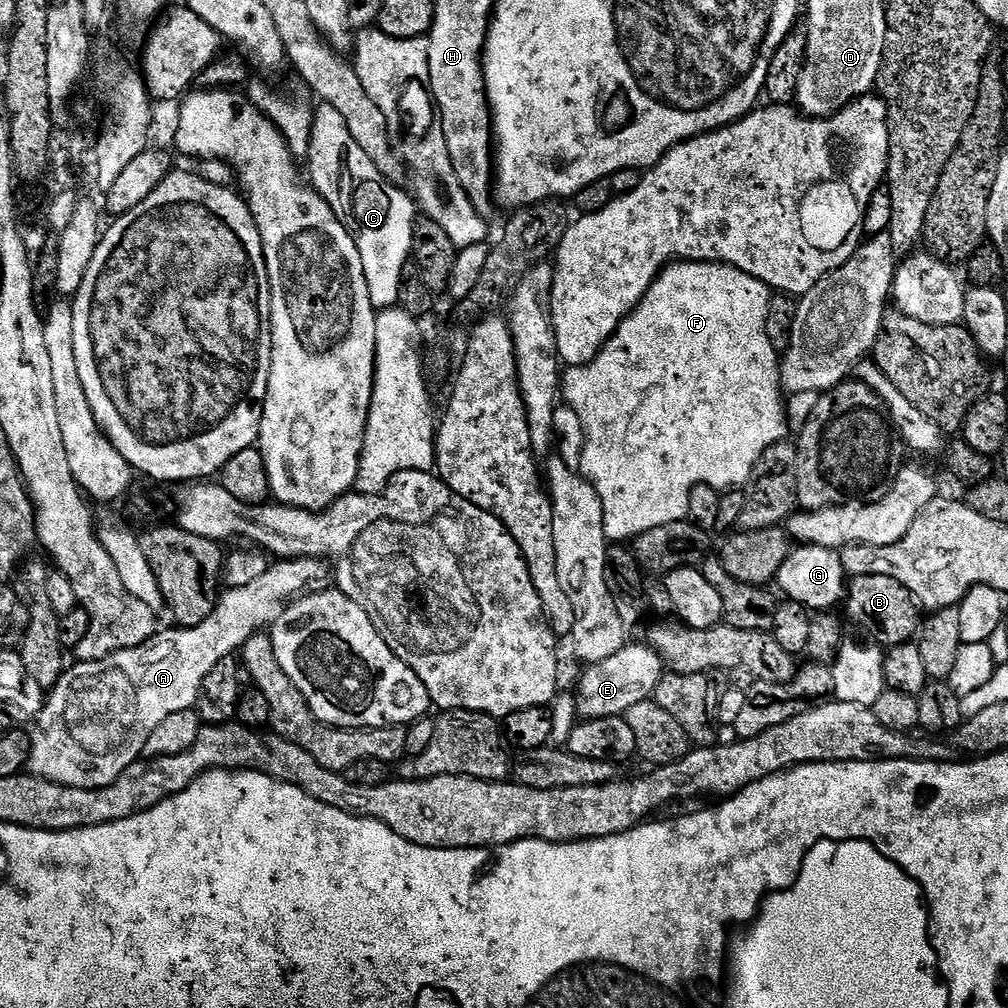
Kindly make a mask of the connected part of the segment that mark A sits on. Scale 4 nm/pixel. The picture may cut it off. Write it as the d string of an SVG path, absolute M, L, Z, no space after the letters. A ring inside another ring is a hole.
M318 556L280 558L269 563L266 574L262 574L262 578L254 578L250 586L228 588L225 596L223 593L217 599L215 610L198 626L172 626L169 632L157 631L144 644L111 652L101 660L73 663L73 668L71 665L65 670L60 675L60 681L47 693L44 708L34 721L36 729L30 732L32 753L27 771L67 788L110 786L110 782L117 780L129 766L143 757L143 747L160 722L178 711L195 709L203 679L220 659L236 656L247 640L275 620L293 598L329 591L333 580L332 565L327 559Z

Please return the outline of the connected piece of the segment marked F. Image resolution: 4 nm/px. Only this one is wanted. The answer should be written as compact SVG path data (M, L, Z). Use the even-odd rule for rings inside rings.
M678 260L667 264L656 281L650 286L650 290L646 290L646 294L642 298L642 302L638 302L638 306L621 322L618 330L608 339L602 346L602 350L588 364L583 364L577 368L569 367L562 376L562 400L565 405L572 408L574 413L578 414L581 419L582 430L584 431L584 449L581 452L581 466L579 471L584 479L589 480L594 486L594 490L598 494L598 498L602 498L602 506L604 507L604 532L608 535L609 541L612 542L628 542L633 538L640 536L644 532L654 530L658 526L666 526L670 522L678 522L679 520L688 519L688 511L690 510L690 494L700 484L708 484L711 488L717 490L736 490L741 486L747 485L752 480L752 471L758 462L758 458L762 458L762 454L770 446L774 446L777 442L785 439L789 434L788 420L784 417L784 399L785 393L782 391L780 383L780 362L781 357L778 355L777 345L772 343L772 339L768 336L768 311L772 305L773 289L767 284L763 284L758 278L754 278L750 274L746 274L742 270L738 270L732 264L711 264L705 260Z

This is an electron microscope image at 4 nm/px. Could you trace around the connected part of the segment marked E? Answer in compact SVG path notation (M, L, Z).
M629 642L616 654L610 654L610 658L587 665L583 670L585 672L580 676L580 685L574 688L574 695L576 711L586 720L624 716L630 706L638 706L638 702L649 699L655 693L660 679L666 674L660 656L644 642Z

